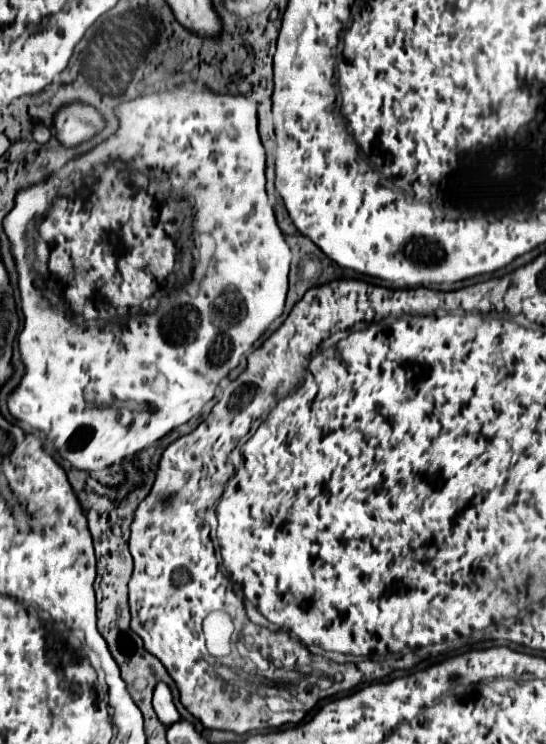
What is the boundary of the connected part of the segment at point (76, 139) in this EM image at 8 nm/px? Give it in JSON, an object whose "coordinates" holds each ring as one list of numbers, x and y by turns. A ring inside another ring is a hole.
{"coordinates":[[75,102,65,104,55,112,53,128,57,140,65,148,73,148,99,134,105,128,105,118,99,114,99,110,95,110,95,106]]}

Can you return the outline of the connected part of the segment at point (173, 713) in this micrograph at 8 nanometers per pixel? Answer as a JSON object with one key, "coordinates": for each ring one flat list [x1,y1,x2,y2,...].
{"coordinates":[[159,682,155,686,155,692,153,692,153,708,155,708,155,714,159,718,159,722,163,726,171,726,175,722,181,720,175,704,173,704,173,696,171,696,171,690,165,682]]}

